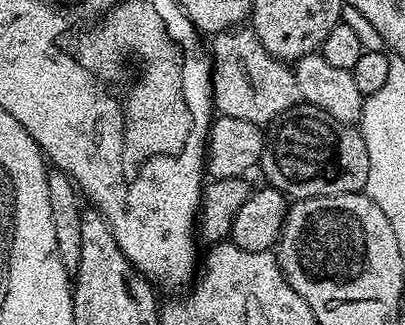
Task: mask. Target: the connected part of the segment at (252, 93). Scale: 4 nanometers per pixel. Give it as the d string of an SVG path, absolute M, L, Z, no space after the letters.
M252 29L224 30L211 42L212 105L223 117L268 124L301 101L293 67L272 58Z

